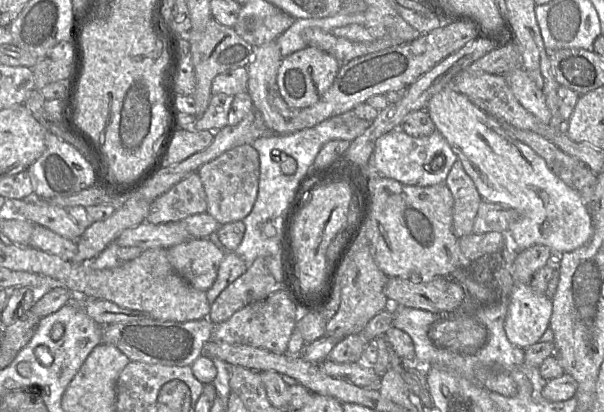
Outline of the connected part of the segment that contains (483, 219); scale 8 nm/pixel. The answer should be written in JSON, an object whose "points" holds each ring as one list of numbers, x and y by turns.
{"points":[[482,200,475,217,472,233,501,232,509,234,511,224,518,218,519,214,516,210]]}

